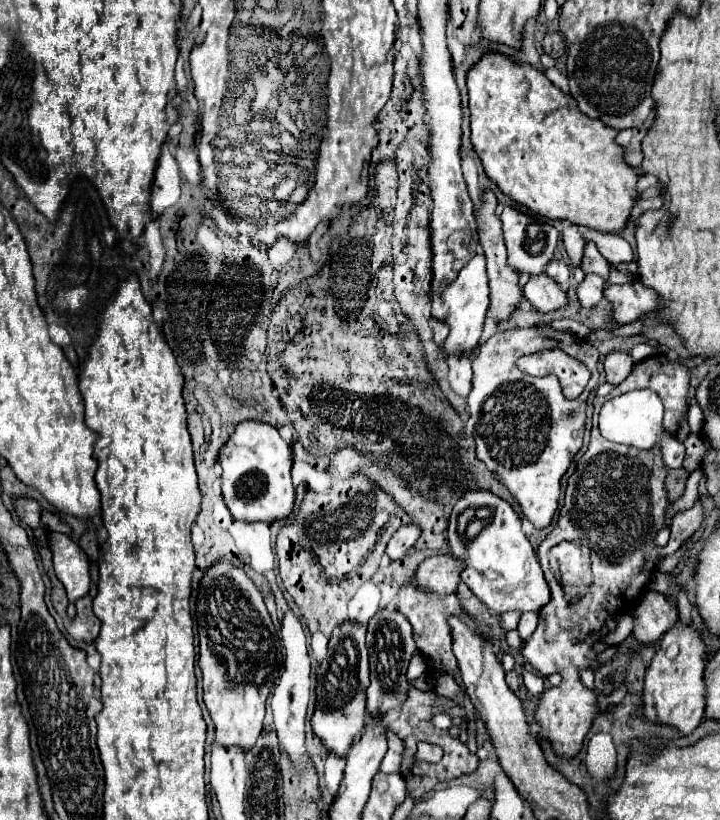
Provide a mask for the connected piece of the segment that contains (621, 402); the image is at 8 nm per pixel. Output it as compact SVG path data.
M635 389L635 391L629 391L625 395L605 401L599 413L599 431L605 439L613 443L633 445L637 449L649 449L653 445L661 445L665 465L669 469L679 469L685 459L685 447L673 435L663 433L661 421L663 421L663 403L659 395L651 389Z

